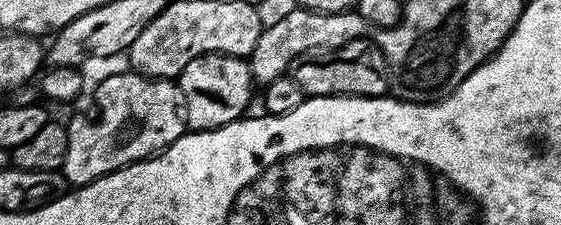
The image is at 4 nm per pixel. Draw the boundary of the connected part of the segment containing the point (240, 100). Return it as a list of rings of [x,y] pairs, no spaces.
[[[238,55],[194,57],[178,76],[178,94],[187,130],[213,131],[241,118],[252,103],[252,87],[254,80],[247,58]]]

